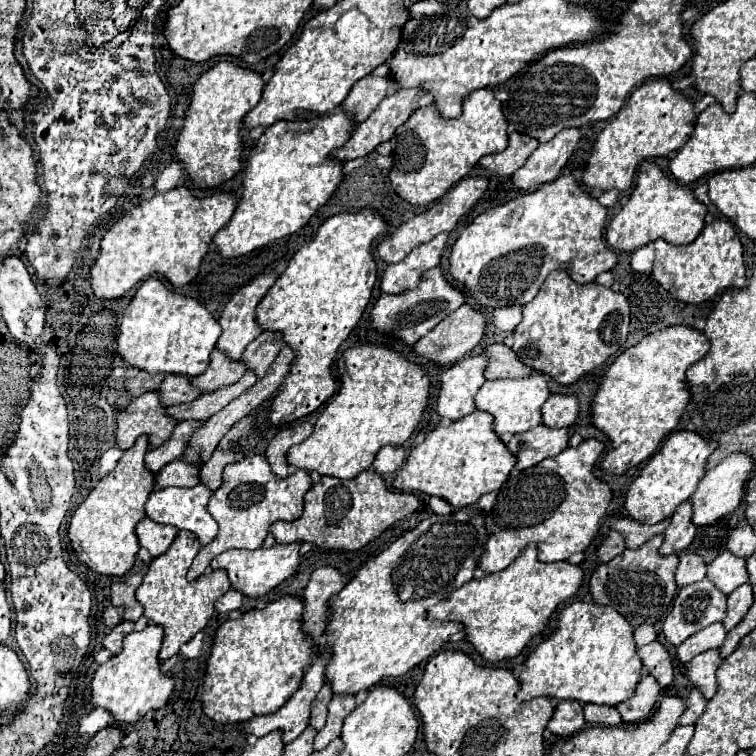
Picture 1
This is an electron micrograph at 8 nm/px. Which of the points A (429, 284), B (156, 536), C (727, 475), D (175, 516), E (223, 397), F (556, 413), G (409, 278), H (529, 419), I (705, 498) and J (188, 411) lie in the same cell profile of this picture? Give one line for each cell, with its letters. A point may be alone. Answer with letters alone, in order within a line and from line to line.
A
B
C I
D
E J
F
G
H

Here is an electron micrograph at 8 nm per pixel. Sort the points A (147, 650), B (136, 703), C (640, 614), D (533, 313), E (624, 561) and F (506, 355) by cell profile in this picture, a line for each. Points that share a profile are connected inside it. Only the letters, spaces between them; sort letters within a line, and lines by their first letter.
A B
C E
D
F

